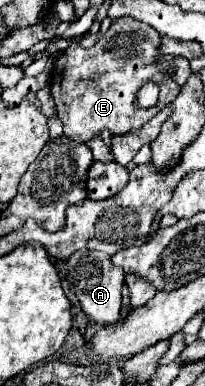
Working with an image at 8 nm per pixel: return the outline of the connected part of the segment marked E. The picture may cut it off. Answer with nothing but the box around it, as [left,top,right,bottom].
[51,16,181,142]

